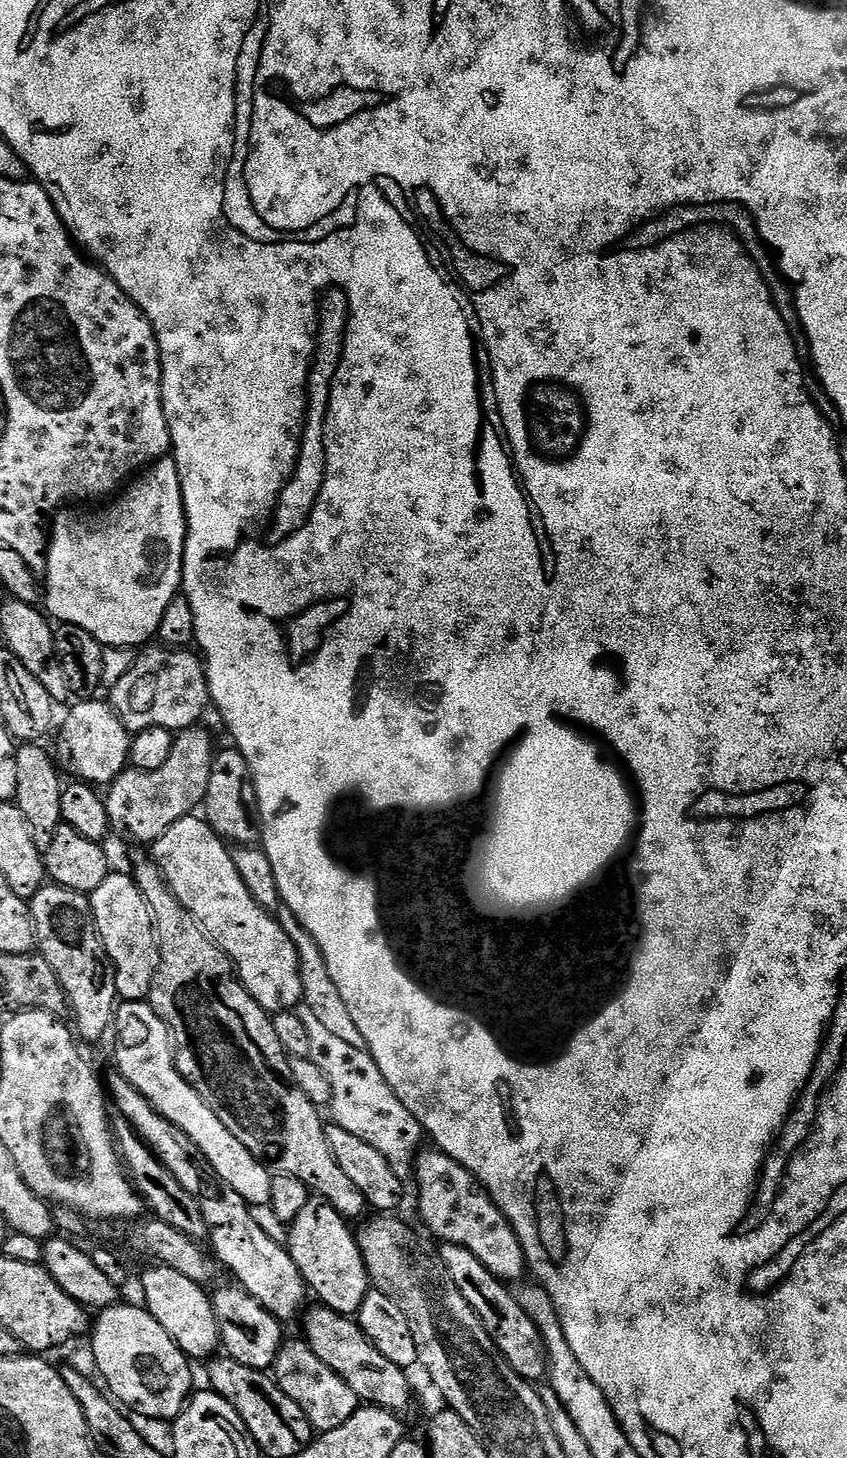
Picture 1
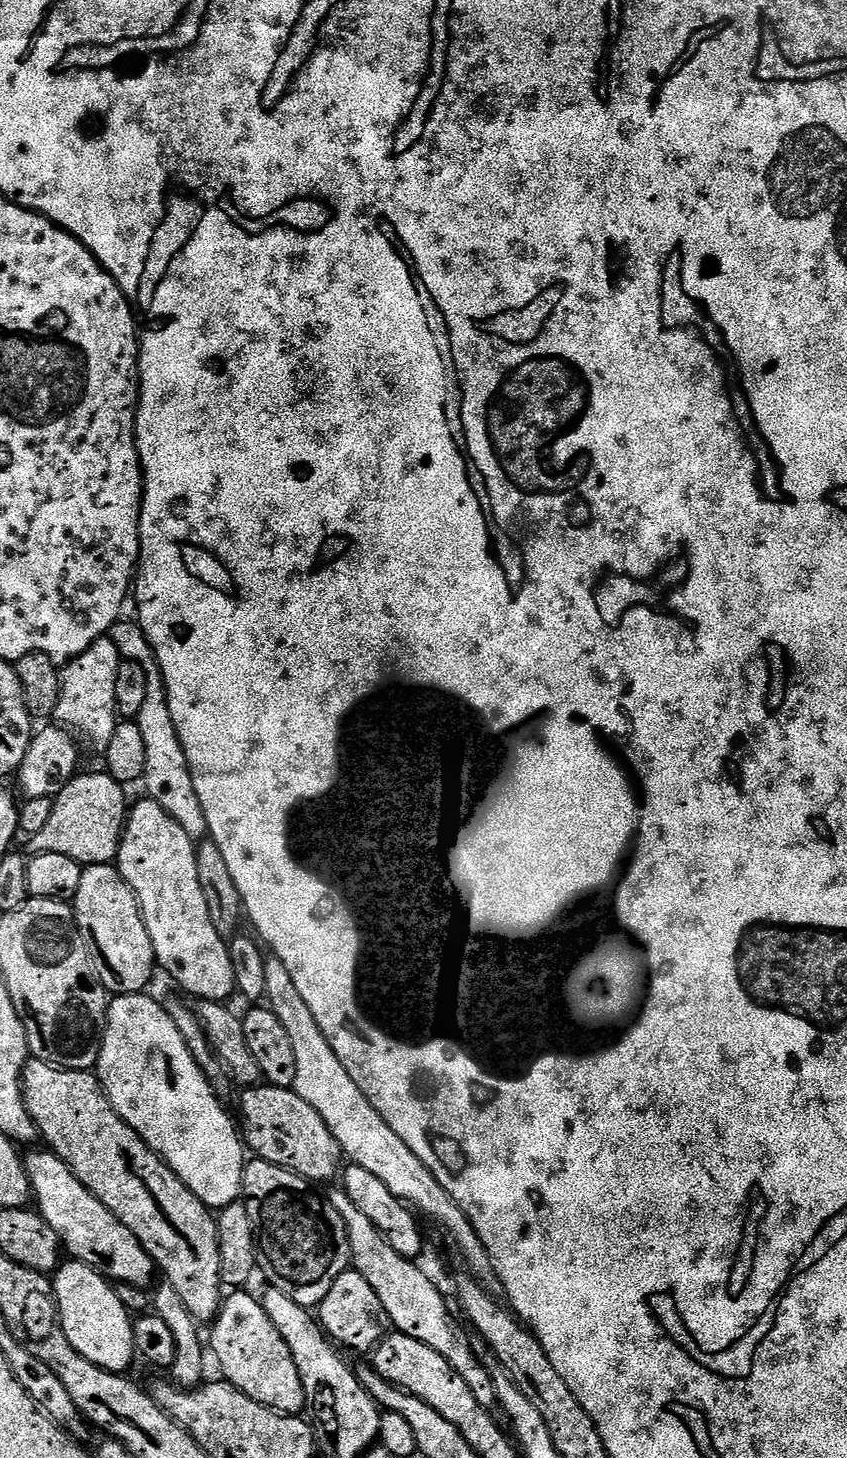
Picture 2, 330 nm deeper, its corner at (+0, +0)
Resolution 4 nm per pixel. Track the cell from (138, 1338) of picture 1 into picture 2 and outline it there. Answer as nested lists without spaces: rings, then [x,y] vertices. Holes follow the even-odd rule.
[[[64,1262],[54,1273],[54,1299],[60,1311],[60,1325],[70,1338],[70,1346],[96,1367],[124,1374],[128,1360],[137,1359],[136,1348],[130,1342],[130,1316],[121,1309],[111,1287],[104,1288],[105,1277],[79,1262]]]

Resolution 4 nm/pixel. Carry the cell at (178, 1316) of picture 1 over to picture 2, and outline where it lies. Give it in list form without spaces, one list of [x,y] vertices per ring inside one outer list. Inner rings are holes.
[[[50,1150],[43,1151],[25,1155],[24,1169],[31,1180],[35,1207],[40,1216],[54,1226],[54,1234],[58,1234],[63,1251],[67,1255],[69,1252],[73,1261],[84,1264],[105,1278],[113,1276],[113,1281],[147,1289],[154,1265],[138,1238],[134,1238],[134,1234],[130,1234],[130,1230],[126,1230],[126,1226],[122,1226],[122,1222],[118,1222],[118,1218],[114,1218],[114,1214],[110,1214],[110,1210],[106,1210],[106,1206],[102,1206],[102,1202],[98,1202],[86,1186],[82,1186],[82,1182],[78,1182],[62,1158]]]

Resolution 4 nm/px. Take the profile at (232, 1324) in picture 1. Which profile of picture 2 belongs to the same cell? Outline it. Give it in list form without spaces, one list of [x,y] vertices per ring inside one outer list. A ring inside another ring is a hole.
[[[35,1058],[29,1059],[28,1065],[24,1067],[24,1101],[26,1102],[26,1110],[30,1114],[30,1118],[34,1118],[34,1126],[41,1141],[45,1140],[47,1147],[58,1158],[62,1158],[62,1162],[66,1162],[66,1166],[70,1166],[70,1170],[78,1178],[78,1182],[82,1182],[82,1186],[86,1186],[86,1190],[90,1190],[90,1194],[94,1194],[94,1198],[98,1198],[98,1202],[102,1202],[102,1206],[106,1206],[106,1210],[110,1210],[110,1214],[114,1214],[114,1218],[118,1218],[118,1222],[122,1222],[122,1226],[126,1226],[126,1230],[130,1230],[130,1234],[134,1234],[134,1238],[138,1238],[140,1245],[146,1250],[146,1254],[152,1259],[153,1265],[157,1269],[164,1271],[163,1279],[170,1286],[174,1286],[174,1290],[178,1290],[178,1294],[182,1298],[182,1302],[186,1302],[186,1310],[190,1310],[190,1314],[198,1322],[211,1322],[215,1320],[220,1312],[222,1303],[222,1285],[220,1282],[220,1229],[218,1227],[217,1217],[214,1215],[213,1209],[207,1208],[199,1198],[194,1195],[186,1186],[186,1182],[182,1182],[182,1178],[178,1178],[178,1174],[174,1174],[174,1170],[170,1170],[170,1166],[161,1158],[148,1143],[146,1143],[136,1131],[133,1130],[126,1121],[114,1110],[114,1106],[108,1101],[108,1095],[104,1093],[104,1087],[100,1084],[100,1077],[92,1070],[74,1070],[73,1068],[57,1068],[54,1064],[48,1064],[45,1060]]]

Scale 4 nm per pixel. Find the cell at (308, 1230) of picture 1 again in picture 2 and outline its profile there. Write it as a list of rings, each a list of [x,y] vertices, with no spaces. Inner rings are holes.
[[[252,1158],[244,1165],[244,1186],[242,1189],[242,1202],[246,1206],[246,1210],[250,1210],[250,1222],[254,1226],[254,1238],[256,1239],[256,1263],[258,1265],[259,1275],[265,1276],[271,1287],[282,1290],[282,1294],[286,1294],[290,1298],[294,1298],[296,1304],[302,1305],[309,1310],[315,1309],[322,1302],[322,1298],[326,1298],[326,1294],[330,1294],[330,1286],[334,1286],[334,1282],[338,1279],[338,1274],[349,1271],[350,1268],[350,1242],[346,1234],[346,1226],[342,1222],[342,1214],[338,1214],[338,1210],[323,1195],[319,1196],[317,1189],[313,1187],[309,1181],[304,1180],[298,1174],[294,1174],[285,1168],[274,1166],[270,1162],[259,1158]]]

